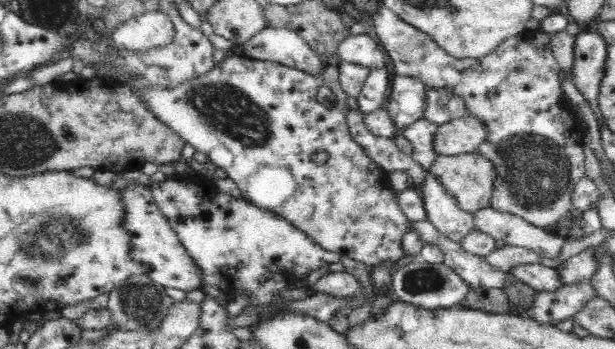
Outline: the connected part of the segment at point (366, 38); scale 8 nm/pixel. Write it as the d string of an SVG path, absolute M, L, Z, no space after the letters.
M370 33L351 34L338 48L341 61L366 66L368 69L385 66L384 54L378 46L377 38Z

